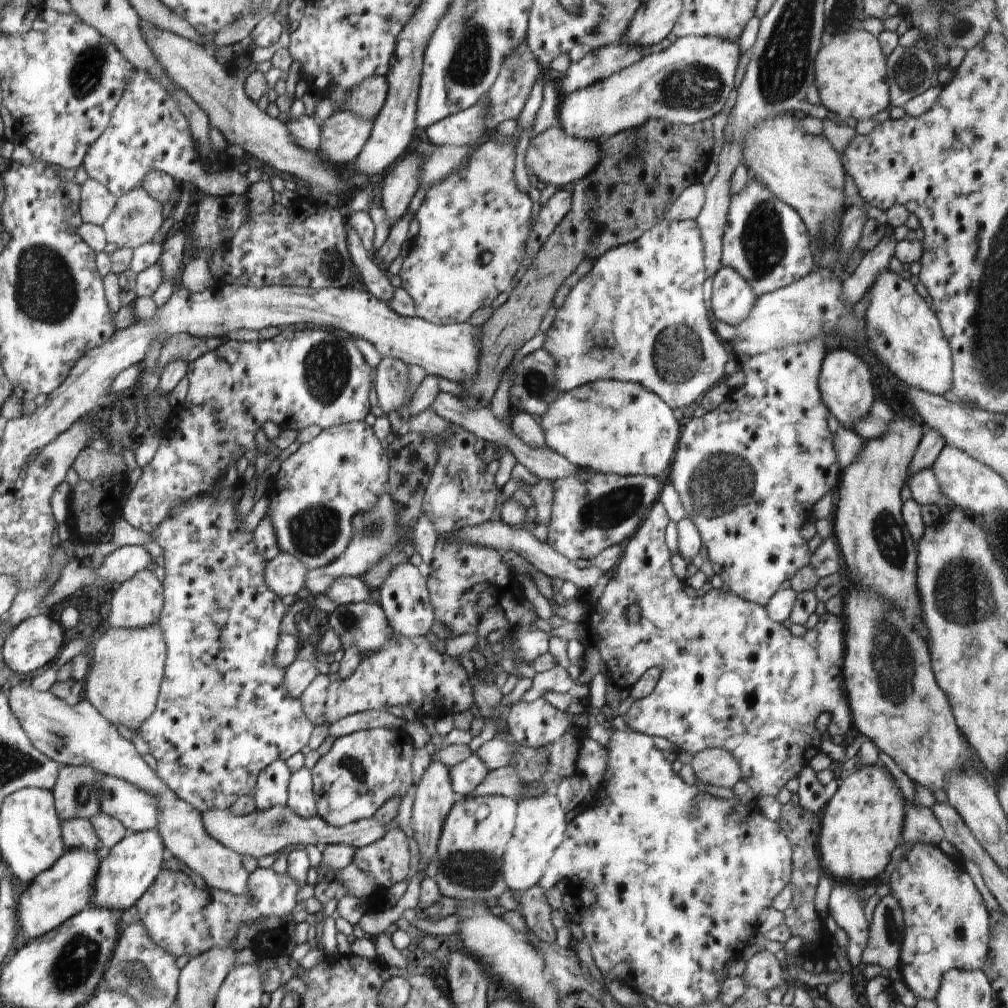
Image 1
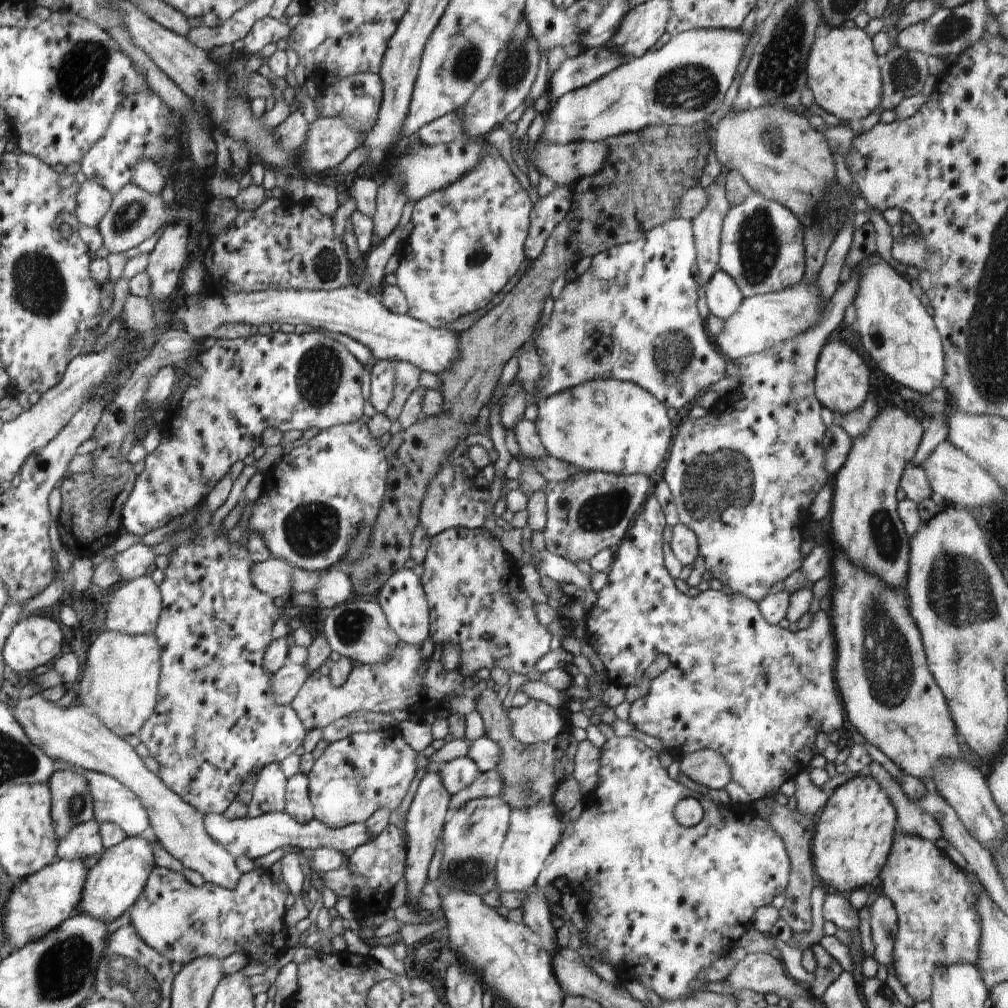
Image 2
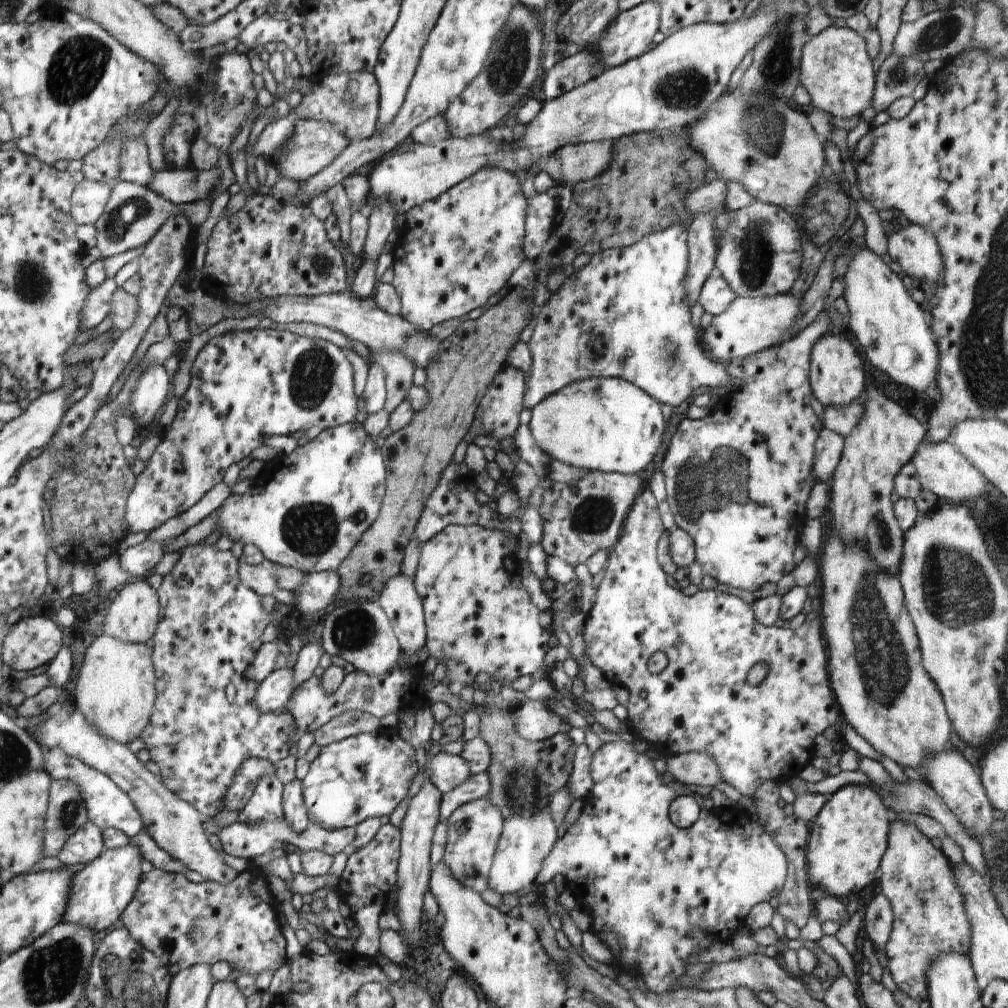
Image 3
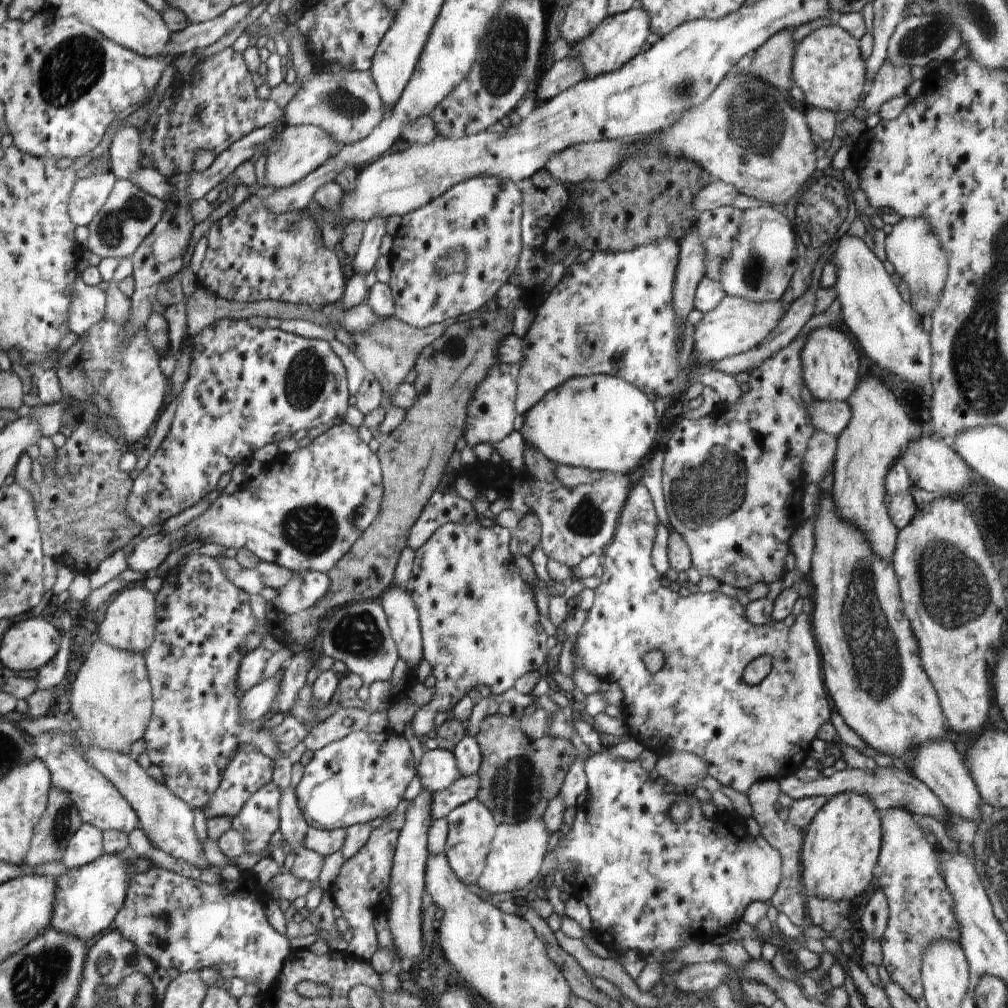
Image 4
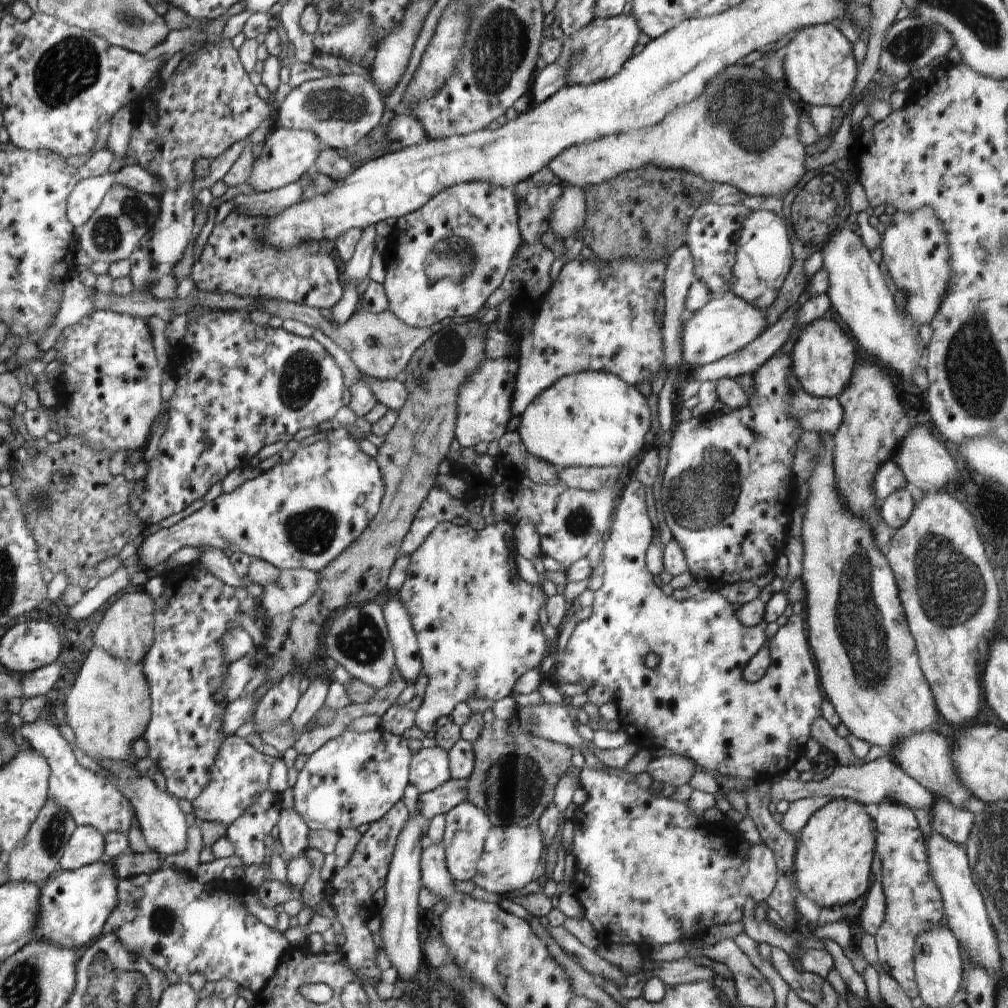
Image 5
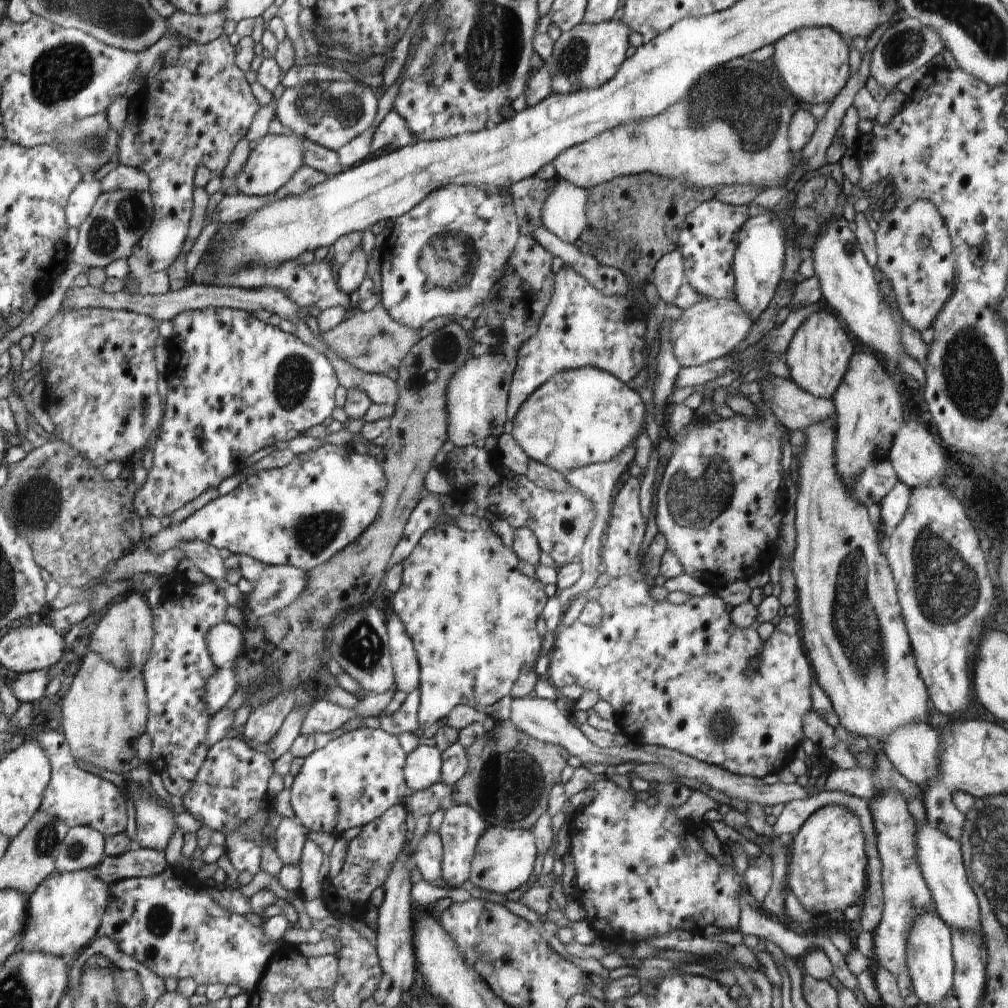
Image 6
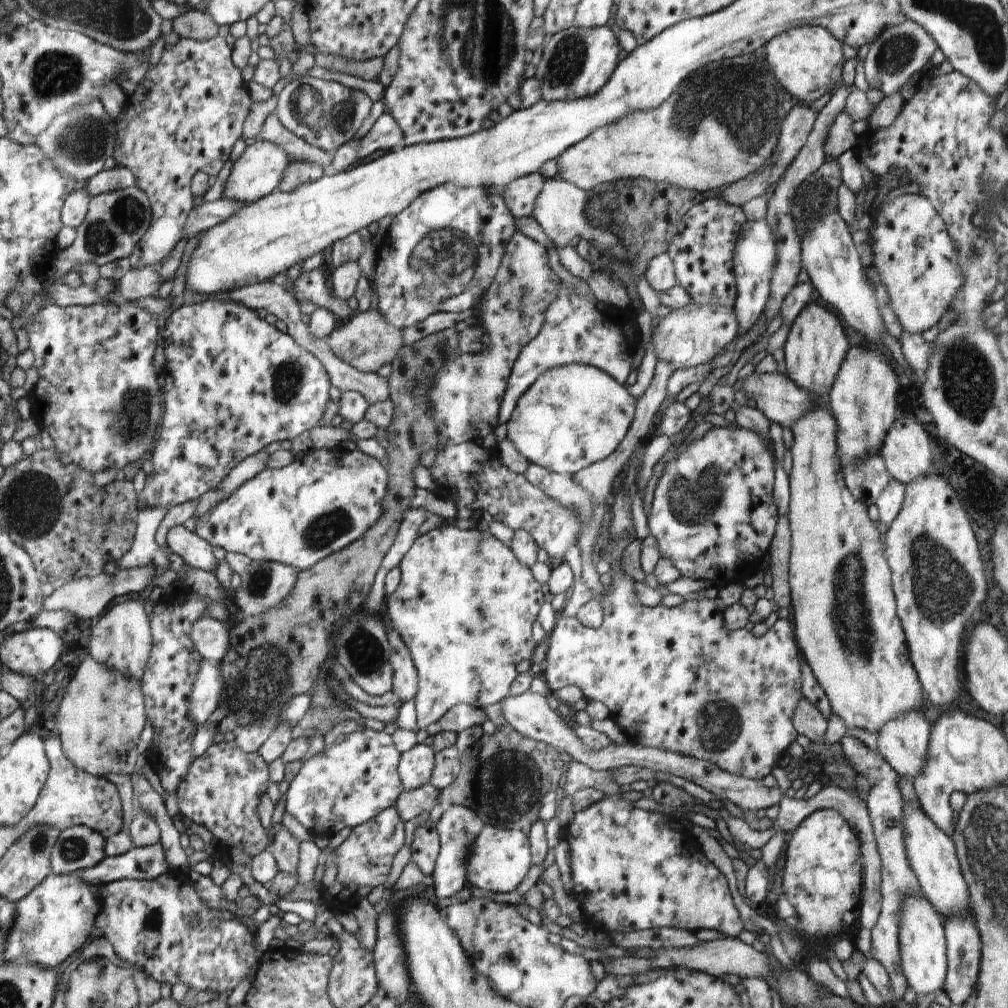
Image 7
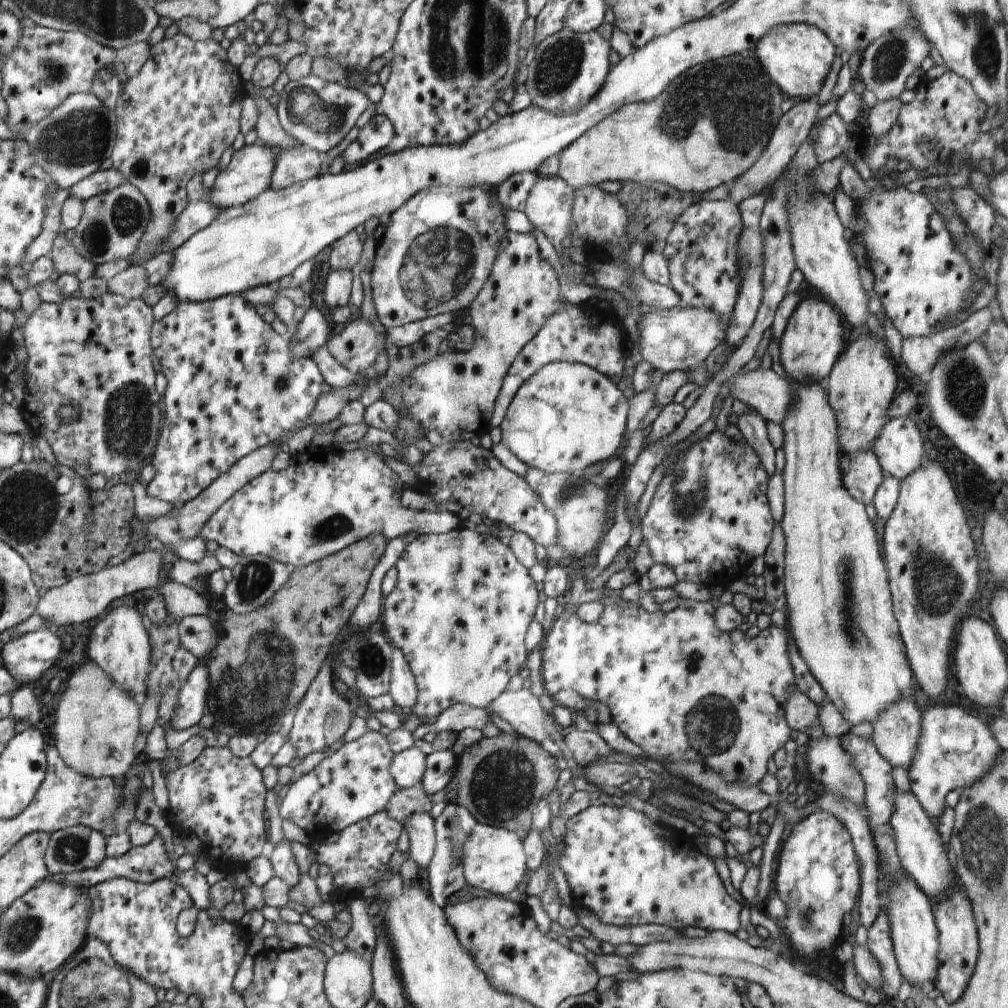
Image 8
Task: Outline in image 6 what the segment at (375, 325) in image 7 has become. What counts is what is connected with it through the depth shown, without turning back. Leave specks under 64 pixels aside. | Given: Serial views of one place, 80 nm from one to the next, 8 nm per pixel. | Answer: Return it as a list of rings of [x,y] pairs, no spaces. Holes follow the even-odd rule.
[[[378,303],[369,311],[351,311],[344,322],[332,330],[327,330],[323,337],[327,346],[352,366],[367,373],[386,375],[391,368],[396,368],[400,364],[408,350],[420,340],[419,331],[394,322],[388,311]]]

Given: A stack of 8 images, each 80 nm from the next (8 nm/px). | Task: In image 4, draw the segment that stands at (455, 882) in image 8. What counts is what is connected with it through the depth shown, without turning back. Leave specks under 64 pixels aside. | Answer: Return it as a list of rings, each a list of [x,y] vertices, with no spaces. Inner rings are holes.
[[[476,797],[454,807],[446,820],[448,821],[448,835],[443,853],[448,859],[450,868],[462,884],[466,886],[477,884],[478,877],[484,868],[490,841],[499,823],[495,821],[495,818],[492,818],[492,813],[485,808],[484,803]]]

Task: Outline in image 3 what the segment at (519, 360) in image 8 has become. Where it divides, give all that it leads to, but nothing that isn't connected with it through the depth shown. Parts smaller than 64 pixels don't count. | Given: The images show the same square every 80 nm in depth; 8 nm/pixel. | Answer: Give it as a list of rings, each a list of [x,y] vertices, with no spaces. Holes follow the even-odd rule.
[[[677,223],[661,232],[653,232],[650,235],[646,235],[639,242],[629,247],[617,247],[606,251],[600,250],[600,252],[593,255],[588,264],[566,277],[562,286],[554,294],[551,294],[550,299],[542,306],[540,313],[535,318],[532,336],[526,343],[531,354],[531,367],[525,377],[523,408],[533,409],[544,398],[558,392],[558,390],[563,389],[571,382],[598,376],[604,378],[616,377],[631,382],[646,392],[646,394],[649,394],[655,401],[658,401],[660,404],[670,404],[672,408],[682,404],[684,400],[689,400],[688,397],[697,388],[702,388],[702,386],[704,388],[722,388],[722,386],[730,384],[731,377],[726,373],[726,364],[715,361],[707,354],[701,345],[700,331],[694,330],[690,321],[690,308],[687,305],[684,290],[688,253],[687,228]]]

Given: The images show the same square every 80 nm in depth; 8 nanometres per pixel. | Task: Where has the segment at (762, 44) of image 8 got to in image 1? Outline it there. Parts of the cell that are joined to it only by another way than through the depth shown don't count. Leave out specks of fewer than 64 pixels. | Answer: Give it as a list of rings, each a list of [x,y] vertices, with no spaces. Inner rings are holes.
[[[865,29],[835,34],[815,56],[815,81],[820,102],[842,120],[870,120],[889,107],[886,56],[878,39]]]

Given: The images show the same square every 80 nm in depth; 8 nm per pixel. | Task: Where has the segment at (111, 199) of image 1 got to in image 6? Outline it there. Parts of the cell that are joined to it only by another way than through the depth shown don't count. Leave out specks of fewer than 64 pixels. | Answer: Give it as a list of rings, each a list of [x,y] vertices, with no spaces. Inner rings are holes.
[[[98,179],[90,180],[90,182],[80,181],[80,184],[71,193],[66,206],[66,219],[70,227],[79,228],[82,221],[90,214],[100,193],[102,192]]]

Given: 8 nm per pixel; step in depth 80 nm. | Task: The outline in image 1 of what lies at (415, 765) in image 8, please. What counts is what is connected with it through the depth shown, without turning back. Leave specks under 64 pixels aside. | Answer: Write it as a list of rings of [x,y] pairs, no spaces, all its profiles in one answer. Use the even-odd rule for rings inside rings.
[[[471,754],[464,761],[448,767],[451,776],[451,785],[456,796],[459,798],[471,794],[472,790],[476,788],[486,778],[490,772],[479,756]]]

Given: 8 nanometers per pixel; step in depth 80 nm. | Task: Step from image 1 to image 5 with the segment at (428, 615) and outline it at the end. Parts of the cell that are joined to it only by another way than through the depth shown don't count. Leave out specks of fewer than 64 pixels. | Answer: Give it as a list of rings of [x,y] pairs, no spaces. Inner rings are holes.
[[[399,599],[384,604],[383,615],[389,632],[389,641],[395,654],[395,666],[408,684],[414,684],[422,672],[421,656],[416,633],[403,603]]]

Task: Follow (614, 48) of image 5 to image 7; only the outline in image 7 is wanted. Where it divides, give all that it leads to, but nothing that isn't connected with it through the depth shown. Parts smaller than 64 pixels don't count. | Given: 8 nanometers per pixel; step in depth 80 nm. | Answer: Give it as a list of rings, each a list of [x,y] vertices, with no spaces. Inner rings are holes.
[[[606,25],[596,28],[572,26],[554,33],[542,48],[542,58],[533,77],[539,82],[541,100],[548,102],[572,101],[596,94],[611,77],[622,49],[615,32]]]

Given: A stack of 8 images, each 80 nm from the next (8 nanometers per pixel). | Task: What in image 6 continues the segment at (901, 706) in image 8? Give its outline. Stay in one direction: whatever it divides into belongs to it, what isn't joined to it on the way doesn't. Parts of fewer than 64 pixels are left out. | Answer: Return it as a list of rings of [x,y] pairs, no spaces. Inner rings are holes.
[[[926,721],[909,722],[899,726],[890,733],[884,741],[884,754],[892,763],[892,766],[919,788],[925,788],[925,784],[937,773],[939,765],[939,733]]]

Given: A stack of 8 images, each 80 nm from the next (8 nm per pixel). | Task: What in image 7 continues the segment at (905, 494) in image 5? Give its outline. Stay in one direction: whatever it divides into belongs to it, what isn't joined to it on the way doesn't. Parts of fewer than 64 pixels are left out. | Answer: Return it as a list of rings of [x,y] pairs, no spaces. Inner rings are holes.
[[[890,479],[890,482],[880,491],[880,496],[876,499],[876,506],[879,510],[879,518],[876,522],[880,538],[886,534],[888,527],[902,508],[905,495],[905,484],[896,479]]]

